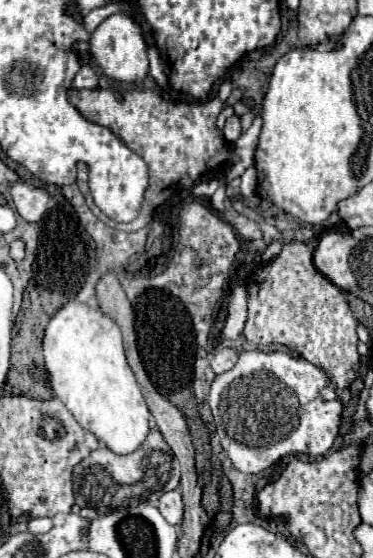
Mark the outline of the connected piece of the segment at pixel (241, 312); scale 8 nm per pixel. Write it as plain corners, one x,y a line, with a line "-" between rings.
235,287
229,299
229,315
223,327
223,335
227,339
239,339
247,321
247,289

